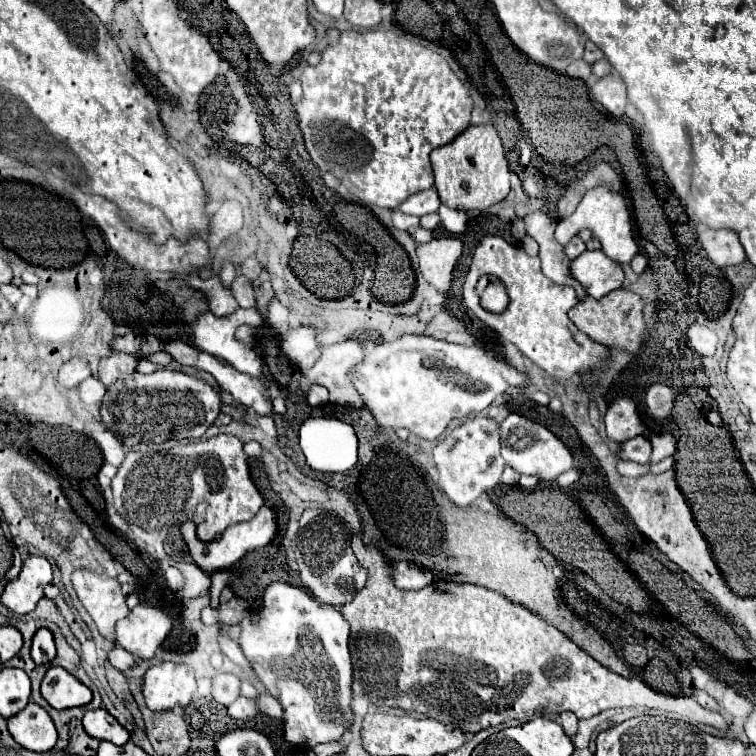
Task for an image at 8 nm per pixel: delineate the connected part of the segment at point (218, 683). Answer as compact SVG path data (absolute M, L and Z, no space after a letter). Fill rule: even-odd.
M223 675L227 679L213 679L213 687L211 687L211 695L217 703L221 705L231 705L241 693L239 693L239 679L235 675Z

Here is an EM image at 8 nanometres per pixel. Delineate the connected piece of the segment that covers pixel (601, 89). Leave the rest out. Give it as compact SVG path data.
M607 75L599 79L591 87L591 97L595 97L597 103L601 103L609 113L617 117L623 115L625 105L627 105L627 89L619 75Z

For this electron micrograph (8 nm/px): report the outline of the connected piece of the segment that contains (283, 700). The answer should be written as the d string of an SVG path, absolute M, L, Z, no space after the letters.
M273 583L265 589L265 603L260 611L250 612L239 623L239 627L239 647L243 655L251 661L267 693L271 693L283 707L285 741L295 747L315 747L341 739L353 723L353 663L349 653L349 625L343 615L333 607L321 605L301 587L289 583Z

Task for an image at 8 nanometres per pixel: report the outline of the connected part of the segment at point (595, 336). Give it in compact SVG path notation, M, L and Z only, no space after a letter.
M629 289L611 291L611 293L607 293L607 297L601 297L601 299L587 297L587 299L579 301L569 311L569 319L575 323L575 327L579 331L589 335L593 341L597 341L601 345L619 347L619 349L625 349L625 351L631 351L631 353L635 353L639 349L641 333L645 329L643 301L641 301L641 297L637 293L633 293Z

